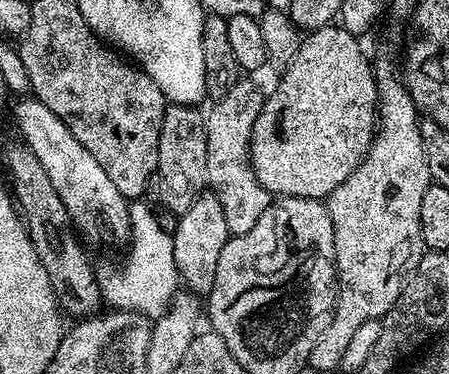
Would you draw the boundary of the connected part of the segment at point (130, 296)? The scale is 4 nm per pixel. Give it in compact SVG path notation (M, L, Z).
M135 201L130 204L131 209L131 238L129 240L129 248L131 247L131 252L127 255L127 260L124 261L123 267L107 267L98 272L97 278L99 281L99 288L103 291L103 301L104 304L108 308L111 309L118 309L120 311L136 311L138 315L145 315L148 317L158 317L160 315L164 315L167 311L167 308L171 305L171 298L175 296L176 290L177 290L177 284L180 282L179 277L179 270L177 269L177 265L175 264L175 258L173 257L173 235L170 230L167 231L165 228L162 227L161 224L158 223L157 220L155 220L155 215L153 212L150 211L149 208L146 207L145 204L143 204L143 201Z

